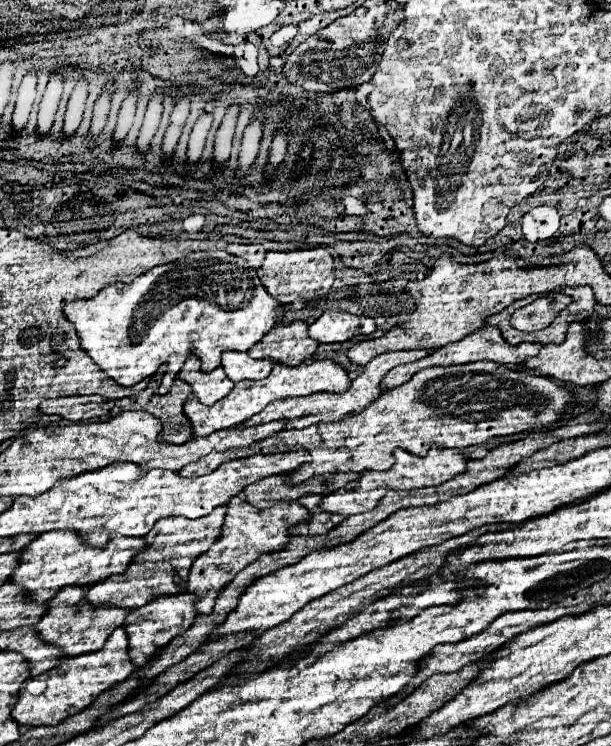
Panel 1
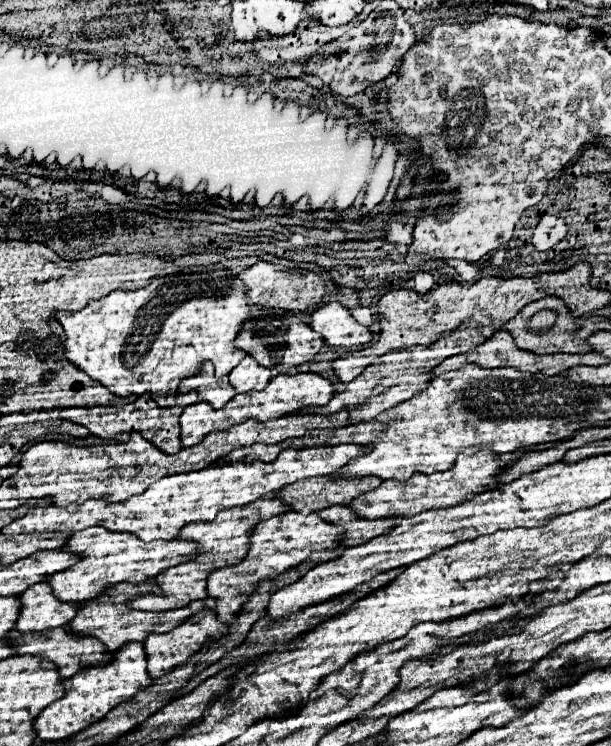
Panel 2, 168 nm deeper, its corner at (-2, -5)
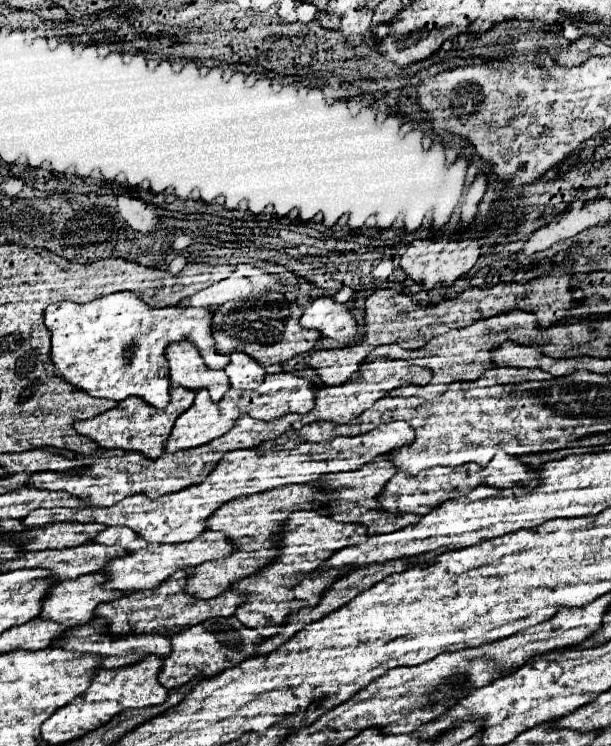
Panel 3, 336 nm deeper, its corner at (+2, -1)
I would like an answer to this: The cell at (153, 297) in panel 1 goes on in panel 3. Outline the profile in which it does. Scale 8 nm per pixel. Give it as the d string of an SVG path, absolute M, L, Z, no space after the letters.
M118 292L110 294L86 304L76 304L76 302L54 302L44 310L44 324L50 332L52 338L52 350L50 358L56 368L56 376L62 378L64 382L76 386L78 390L84 390L86 394L94 398L106 398L120 402L128 396L138 396L144 402L148 402L154 408L166 408L170 402L168 386L170 386L170 376L168 376L168 364L164 350L172 342L182 342L190 340L192 344L198 346L200 354L204 356L208 368L220 370L226 366L228 356L216 354L214 350L214 340L210 336L210 312L204 308L180 308L180 306L168 306L168 308L150 308L142 304L132 292Z

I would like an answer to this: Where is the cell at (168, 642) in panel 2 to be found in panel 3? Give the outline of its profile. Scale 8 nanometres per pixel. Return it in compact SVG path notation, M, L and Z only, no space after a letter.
M234 616L206 620L206 624L196 624L194 628L186 628L172 636L172 654L164 660L158 680L164 684L164 688L174 690L194 678L212 678L222 670L234 668L240 662L256 656L260 642L262 636L256 630L242 626Z

